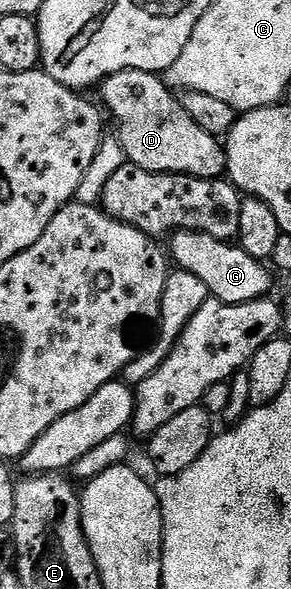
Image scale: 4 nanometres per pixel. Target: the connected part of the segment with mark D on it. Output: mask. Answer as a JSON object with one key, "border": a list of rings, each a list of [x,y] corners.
{"border":[[[126,69],[122,73],[114,73],[109,79],[99,84],[99,102],[104,102],[103,110],[112,114],[116,122],[114,138],[122,145],[124,158],[127,162],[138,165],[147,171],[153,171],[159,175],[193,175],[199,179],[219,179],[225,174],[224,149],[221,140],[217,136],[206,133],[206,129],[198,129],[194,121],[182,106],[179,98],[175,99],[173,88],[157,72],[139,71],[138,69]]]}

